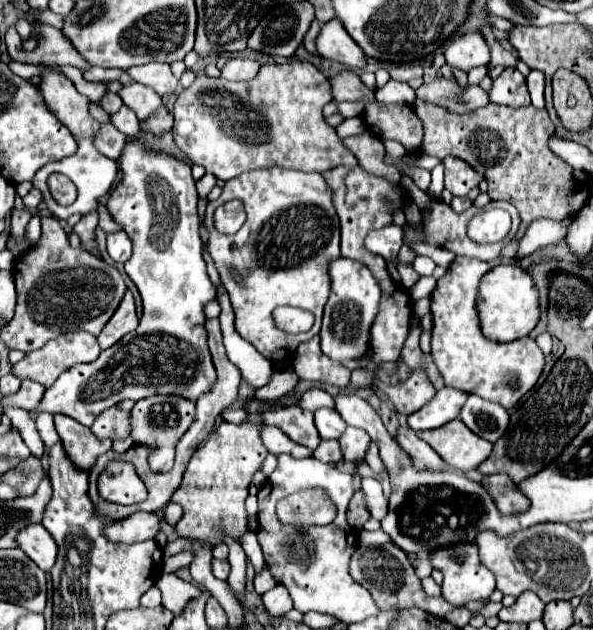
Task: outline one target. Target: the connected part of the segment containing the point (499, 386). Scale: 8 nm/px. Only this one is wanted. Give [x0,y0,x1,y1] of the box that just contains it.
[430,258,544,410]

